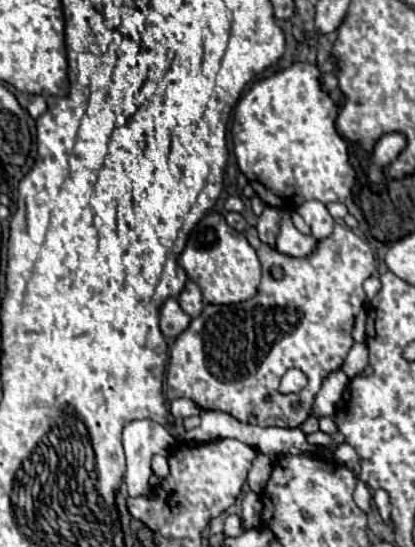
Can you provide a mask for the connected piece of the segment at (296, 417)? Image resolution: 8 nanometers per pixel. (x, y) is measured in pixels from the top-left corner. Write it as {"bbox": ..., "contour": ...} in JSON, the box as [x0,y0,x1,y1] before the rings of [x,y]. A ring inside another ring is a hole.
{"bbox":[166,224,376,428],"contour":[[[336,224],[328,238],[318,242],[314,254],[308,258],[292,258],[280,254],[268,244],[262,244],[256,228],[248,228],[246,238],[262,264],[262,282],[258,286],[258,294],[252,300],[240,304],[206,306],[202,314],[190,322],[190,326],[176,338],[170,350],[166,396],[168,400],[190,398],[204,410],[222,410],[246,424],[296,428],[312,414],[316,392],[320,390],[326,376],[342,366],[350,346],[354,344],[354,318],[364,308],[366,300],[362,284],[376,270],[376,258],[372,248],[360,236],[340,224]],[[274,264],[284,270],[282,280],[274,280],[270,276],[270,266]],[[288,368],[298,368],[308,378],[308,384],[298,394],[280,394],[276,390]],[[292,402],[302,402],[300,410],[294,410]]]}

